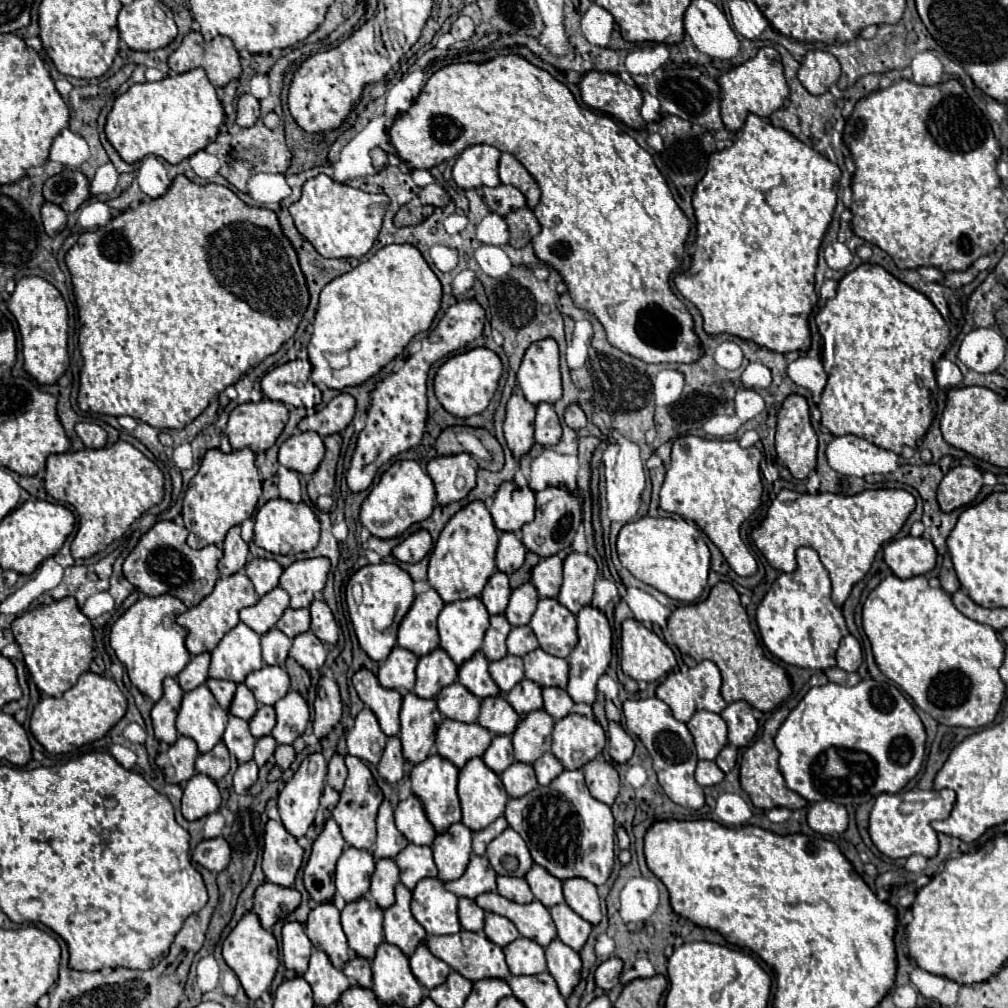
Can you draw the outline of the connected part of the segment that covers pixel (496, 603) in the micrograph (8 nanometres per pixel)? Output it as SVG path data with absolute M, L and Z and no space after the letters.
M497 570L487 580L487 586L481 592L481 600L483 600L485 608L489 610L489 614L503 614L507 608L507 602L509 602L509 594L511 594L509 576Z

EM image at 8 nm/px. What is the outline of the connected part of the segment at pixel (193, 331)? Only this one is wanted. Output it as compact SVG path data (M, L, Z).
M177 176L169 186L169 192L155 200L145 200L137 208L129 208L119 216L111 218L107 226L101 226L95 232L85 232L79 236L77 244L65 254L65 264L71 272L73 294L79 310L79 350L83 356L79 396L77 404L85 412L99 412L109 416L131 416L135 420L147 422L153 428L185 428L195 416L199 416L207 404L219 396L227 386L235 384L249 368L263 362L267 356L275 354L281 344L285 344L297 330L303 312L309 304L309 294L305 278L299 270L297 254L289 240L283 242L283 232L279 228L275 212L267 208L253 208L239 200L229 188L219 184L197 186L185 176Z

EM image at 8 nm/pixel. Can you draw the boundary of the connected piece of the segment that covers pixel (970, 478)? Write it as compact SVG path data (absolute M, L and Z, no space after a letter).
M955 466L951 468L937 490L937 502L943 512L951 512L955 508L967 506L975 500L983 486L983 476L977 468L971 466Z

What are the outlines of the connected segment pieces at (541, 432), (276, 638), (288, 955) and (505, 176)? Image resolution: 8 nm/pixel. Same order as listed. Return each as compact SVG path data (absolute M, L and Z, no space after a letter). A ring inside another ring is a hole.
M541 402L537 406L537 416L535 416L535 440L543 446L551 446L559 442L559 438L561 438L559 418L551 404Z
M271 628L267 634L261 636L263 660L267 664L283 666L287 654L289 654L289 648L291 648L291 638L287 638L279 628Z
M285 922L283 924L283 962L295 974L303 974L307 970L307 962L311 956L311 940L305 934L305 926L301 922Z
M503 152L501 154L501 160L499 160L499 176L501 176L501 182L503 184L511 184L515 186L517 190L523 192L523 196L527 198L527 206L529 208L535 208L537 202L539 202L539 186L537 182L533 180L533 176L523 168L523 164L509 152Z

